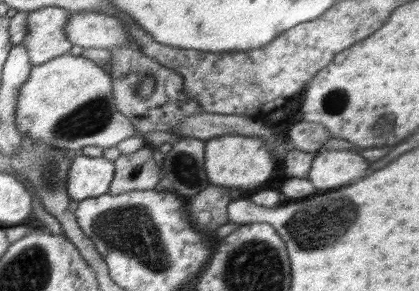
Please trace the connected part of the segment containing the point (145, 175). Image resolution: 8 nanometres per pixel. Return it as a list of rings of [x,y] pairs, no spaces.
[[[148,145],[132,154],[121,154],[114,160],[115,173],[109,186],[112,196],[135,190],[152,190],[161,181],[160,167]]]

